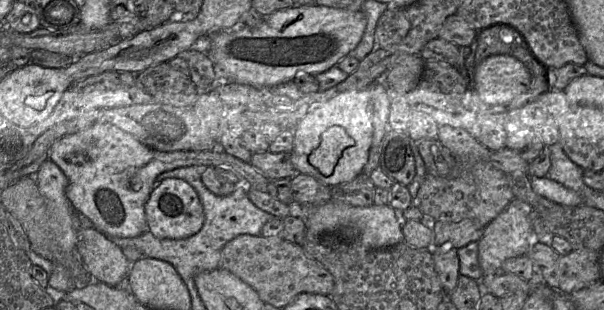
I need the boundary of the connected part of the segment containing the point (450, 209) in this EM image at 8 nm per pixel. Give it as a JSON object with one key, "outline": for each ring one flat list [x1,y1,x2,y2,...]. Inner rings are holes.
{"outline":[[448,125,441,126,437,139,459,162,460,175,454,179,425,175,414,206,417,206,424,216,429,216,435,221,456,223,470,219,486,227,515,198,508,183,508,175,491,165,489,162,491,150,466,130]]}

